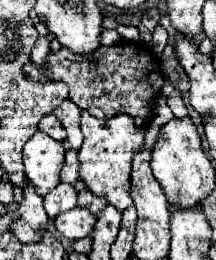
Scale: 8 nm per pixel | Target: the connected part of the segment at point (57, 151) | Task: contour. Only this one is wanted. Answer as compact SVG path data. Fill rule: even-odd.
M42 131L24 145L26 177L38 195L50 193L60 183L60 169L64 167L64 145Z

